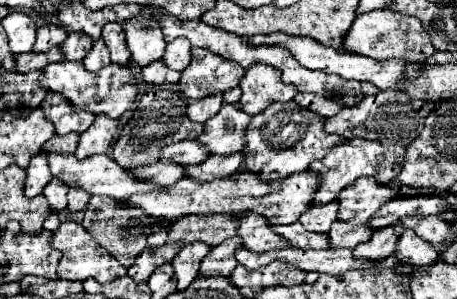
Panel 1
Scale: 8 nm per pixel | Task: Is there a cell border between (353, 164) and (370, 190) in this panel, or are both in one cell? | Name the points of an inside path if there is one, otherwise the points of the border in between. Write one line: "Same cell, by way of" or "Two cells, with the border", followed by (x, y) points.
Two cells, with the border (337, 199), (340, 192), (346, 186), (354, 184), (354, 182), (358, 181), (358, 178), (364, 176), (371, 176), (378, 182), (387, 183)

